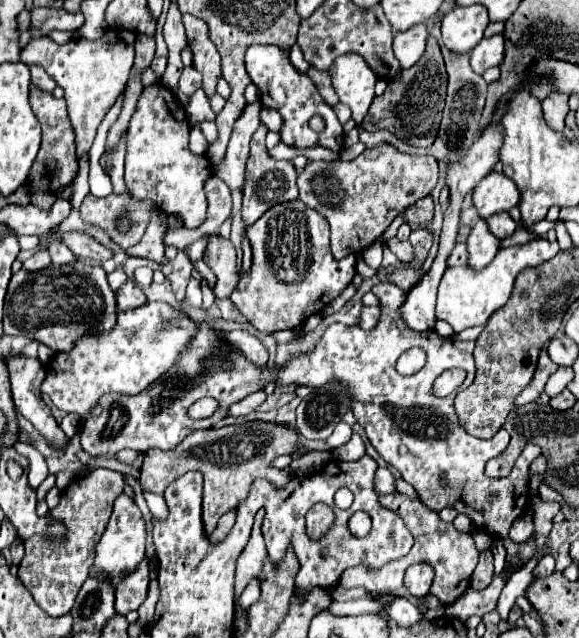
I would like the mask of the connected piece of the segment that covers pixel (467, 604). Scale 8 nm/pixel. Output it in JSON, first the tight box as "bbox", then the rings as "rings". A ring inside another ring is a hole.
{"bbox":[445,579,505,621],"rings":[[[493,579],[493,583],[483,591],[469,589],[469,593],[465,593],[465,597],[459,597],[453,605],[447,605],[445,613],[451,617],[457,617],[461,621],[465,621],[471,615],[491,613],[497,607],[497,599],[501,595],[503,585],[505,585],[505,579]]]}

